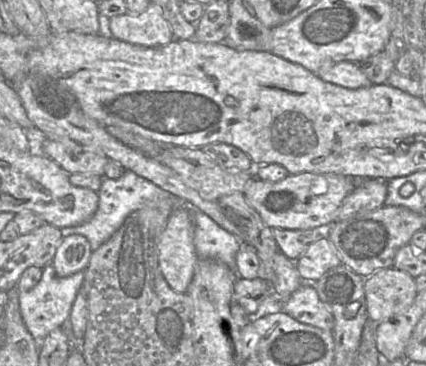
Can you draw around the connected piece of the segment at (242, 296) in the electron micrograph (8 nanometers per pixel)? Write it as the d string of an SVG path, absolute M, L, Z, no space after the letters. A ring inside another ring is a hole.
M262 277L238 278L234 285L234 299L249 315L254 315L262 302L271 295L270 283Z

